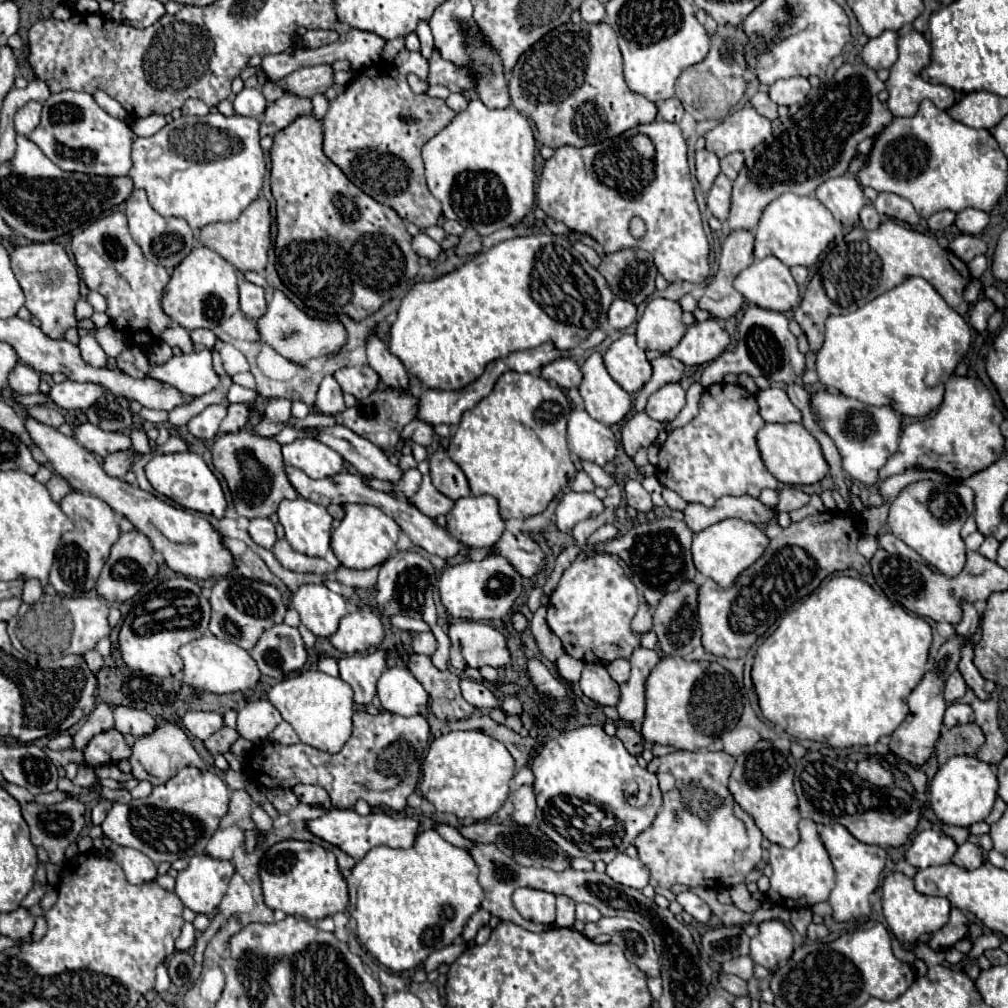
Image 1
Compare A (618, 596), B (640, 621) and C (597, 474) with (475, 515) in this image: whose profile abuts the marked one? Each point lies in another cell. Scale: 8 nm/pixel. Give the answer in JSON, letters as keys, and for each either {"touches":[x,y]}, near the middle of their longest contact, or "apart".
{"A":"apart","B":"apart","C":"apart"}

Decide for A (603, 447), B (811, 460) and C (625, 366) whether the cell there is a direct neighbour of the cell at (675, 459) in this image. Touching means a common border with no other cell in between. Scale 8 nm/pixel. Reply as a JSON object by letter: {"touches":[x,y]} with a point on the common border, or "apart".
{"A":"apart","B":{"touches":[762,459]},"C":"apart"}

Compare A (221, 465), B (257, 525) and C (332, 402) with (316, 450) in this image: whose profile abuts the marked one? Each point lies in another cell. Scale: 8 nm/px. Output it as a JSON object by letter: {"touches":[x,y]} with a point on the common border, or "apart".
{"A":{"touches":[282,455]},"B":"apart","C":"apart"}

